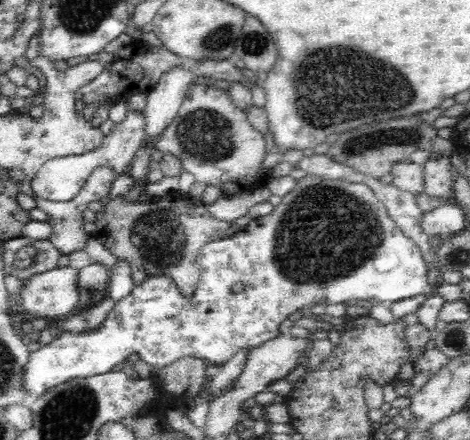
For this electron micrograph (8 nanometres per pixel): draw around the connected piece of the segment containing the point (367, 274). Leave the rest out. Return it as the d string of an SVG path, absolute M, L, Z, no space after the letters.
M307 175L297 181L297 187L283 197L283 203L275 207L273 215L253 219L229 239L217 239L205 245L197 259L201 265L201 277L193 299L183 297L167 275L151 275L139 281L131 295L117 301L99 331L91 335L63 333L49 345L31 349L29 361L19 377L19 391L25 401L31 403L69 379L109 373L133 353L137 353L141 361L153 365L155 371L181 357L201 359L207 367L221 367L237 349L261 347L283 335L279 323L299 309L303 311L317 303L345 303L353 299L391 305L429 293L431 283L431 267L425 263L421 247L397 227L383 201L369 185L343 179L321 179L317 175Z

